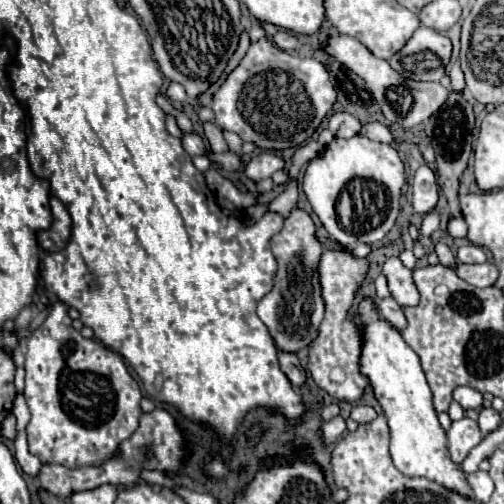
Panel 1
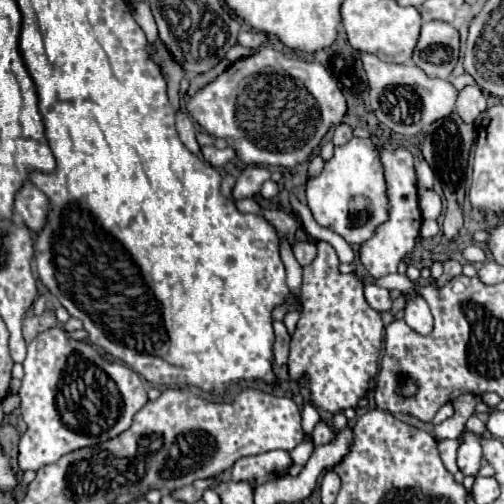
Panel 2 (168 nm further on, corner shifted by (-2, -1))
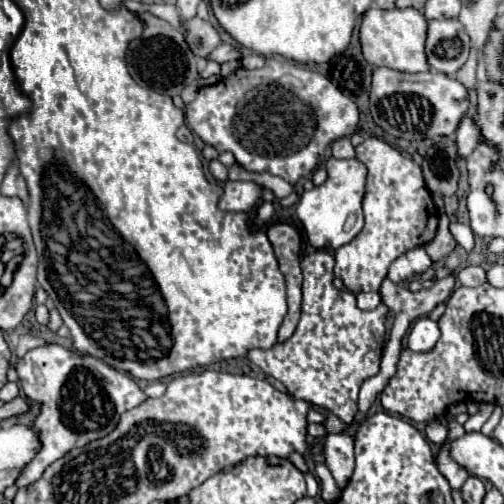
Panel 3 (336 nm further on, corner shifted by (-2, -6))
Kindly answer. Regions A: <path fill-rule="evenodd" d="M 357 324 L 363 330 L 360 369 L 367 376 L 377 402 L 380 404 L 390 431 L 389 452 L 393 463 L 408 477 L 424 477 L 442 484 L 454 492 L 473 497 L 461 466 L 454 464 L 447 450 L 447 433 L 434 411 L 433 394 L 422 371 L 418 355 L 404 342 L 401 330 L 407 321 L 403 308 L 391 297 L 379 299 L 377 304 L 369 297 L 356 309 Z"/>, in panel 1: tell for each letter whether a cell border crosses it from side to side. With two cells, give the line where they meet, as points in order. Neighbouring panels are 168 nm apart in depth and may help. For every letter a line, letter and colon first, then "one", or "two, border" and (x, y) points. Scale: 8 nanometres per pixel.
A: two, border (376, 304), (376, 310), (400, 331)

